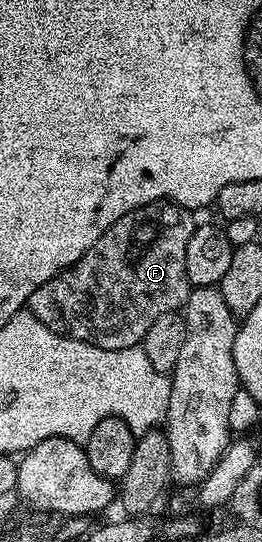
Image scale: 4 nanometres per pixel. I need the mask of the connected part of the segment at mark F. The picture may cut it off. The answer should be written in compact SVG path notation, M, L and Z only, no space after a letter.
M173 202L146 204L143 208L124 214L76 263L63 272L57 272L44 286L30 295L28 310L48 330L73 340L83 340L104 350L124 350L141 345L148 326L160 318L160 314L185 309L192 285L186 269L188 238L196 227L187 209Z

